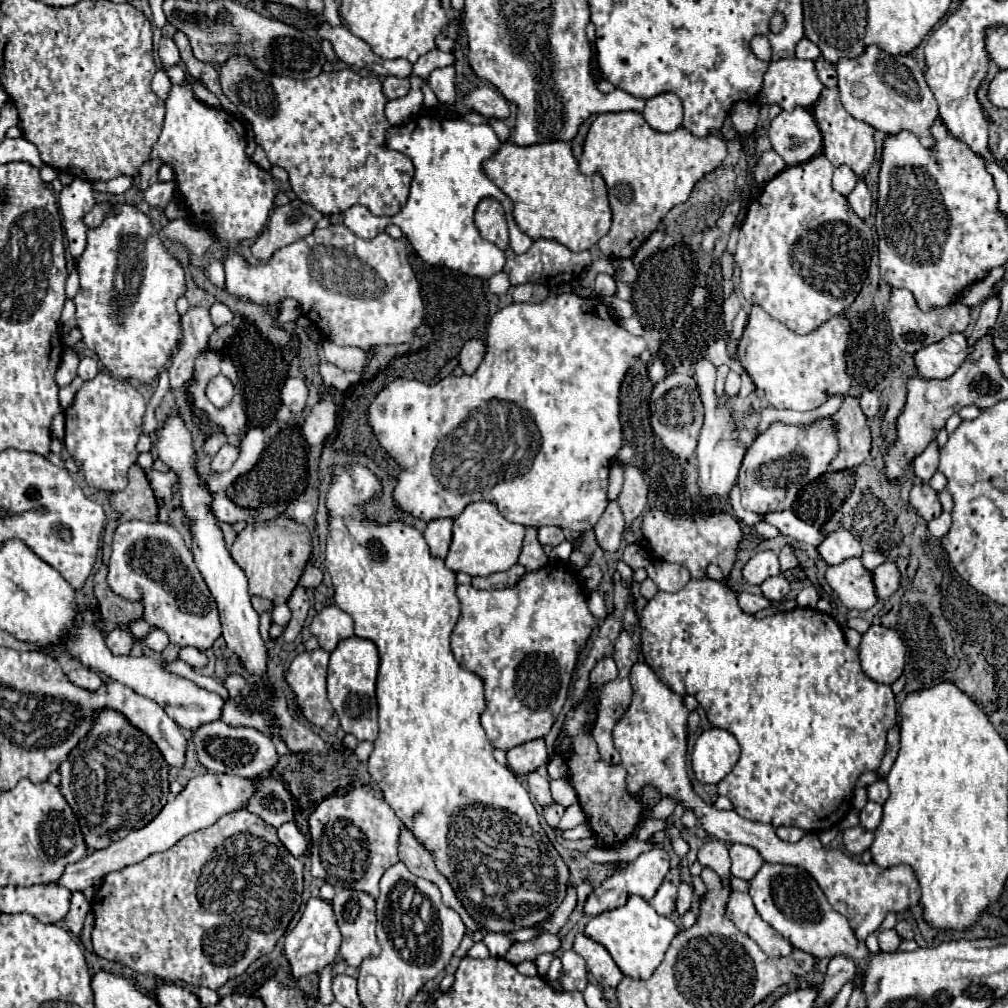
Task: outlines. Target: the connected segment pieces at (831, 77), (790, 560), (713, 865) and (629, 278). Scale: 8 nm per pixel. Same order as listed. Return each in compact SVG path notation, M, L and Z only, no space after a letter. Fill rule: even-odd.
M822 57L816 59L816 71L818 71L820 81L822 81L826 87L836 87L836 83L838 83L836 69L830 67L830 63L826 63Z
M790 545L782 547L778 559L780 559L780 571L782 571L782 573L784 573L784 571L790 571L790 569L794 569L794 567L798 565L798 561L796 561L796 557L794 557Z
M708 841L698 849L698 861L702 867L714 869L722 883L728 885L730 877L730 857L728 857L728 847L722 841Z
M624 259L624 261L620 261L620 269L616 271L614 279L632 285L632 283L636 281L636 277L638 277L638 273L636 273L636 267L632 265L632 259Z

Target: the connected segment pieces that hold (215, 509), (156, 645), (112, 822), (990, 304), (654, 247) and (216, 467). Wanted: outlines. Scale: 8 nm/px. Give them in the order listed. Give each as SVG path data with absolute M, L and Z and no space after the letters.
M216 495L210 503L210 511L214 513L216 521L220 523L234 523L234 521L242 521L246 517L256 515L254 509L240 509L238 505L234 505L228 497L224 495Z
M152 629L146 637L146 645L152 649L152 651L164 651L164 647L170 643L168 639L168 633L162 631L162 629Z
M98 709L86 737L70 751L60 771L60 793L72 807L90 849L106 849L130 831L142 829L168 801L168 763L146 733L116 709Z
M992 295L986 299L986 303L982 305L982 311L980 311L980 317L970 333L970 339L968 339L968 349L972 351L972 345L976 343L978 337L982 337L998 319L998 313L1000 313L1000 295Z
M656 231L640 249L638 249L638 253L634 255L634 265L638 267L644 259L648 259L650 255L654 255L660 247L662 247L662 241L664 241L664 237L666 237L666 233L664 231Z
M224 445L216 457L212 457L210 461L210 469L212 473L224 473L224 471L230 471L230 467L234 465L238 457L238 447L232 447L232 445Z

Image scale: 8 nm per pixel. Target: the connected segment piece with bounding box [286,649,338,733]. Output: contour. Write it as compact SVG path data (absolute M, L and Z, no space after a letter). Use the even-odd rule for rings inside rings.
M322 649L300 653L286 673L286 681L296 695L296 703L302 707L304 717L328 733L338 727L336 713L326 697L326 671L330 655Z

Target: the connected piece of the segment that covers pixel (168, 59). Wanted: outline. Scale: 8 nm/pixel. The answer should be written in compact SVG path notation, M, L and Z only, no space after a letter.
M162 37L160 45L158 45L158 57L162 61L164 67L172 67L172 65L178 65L180 63L180 55L178 55L178 47L172 39L168 37Z

